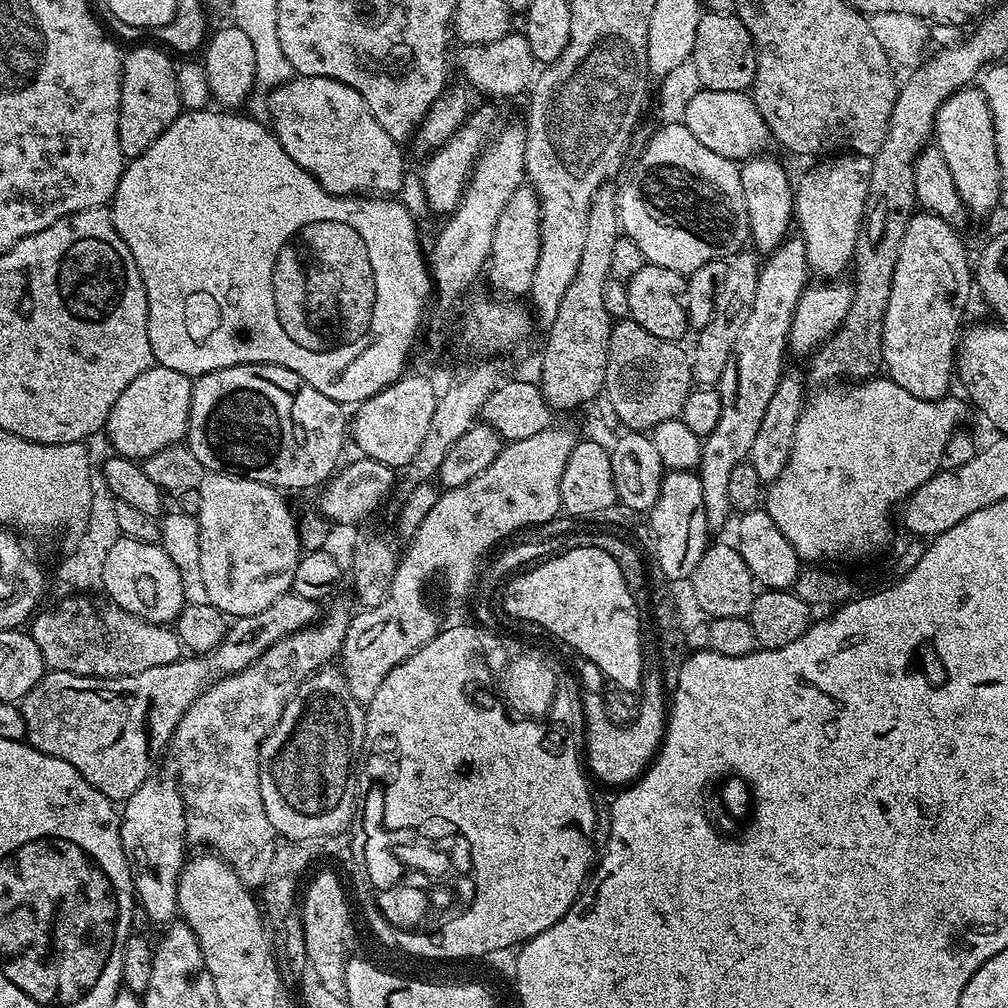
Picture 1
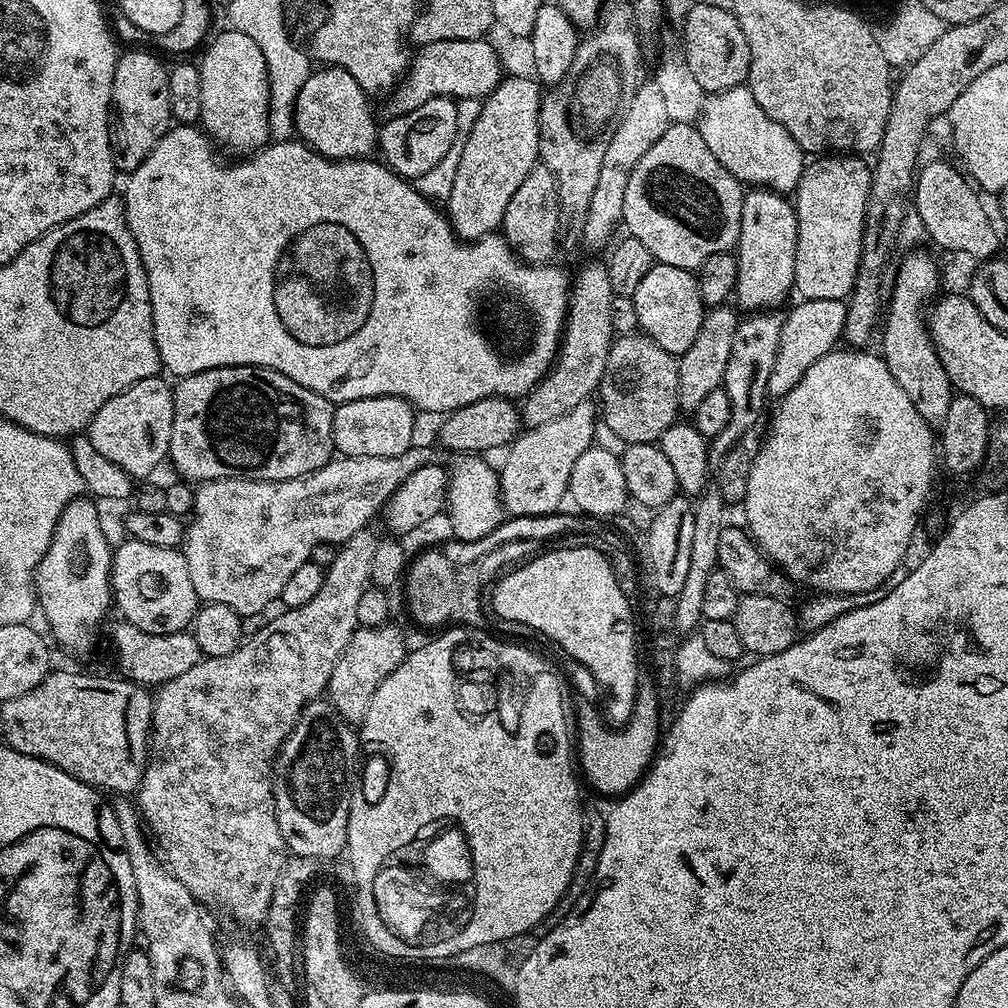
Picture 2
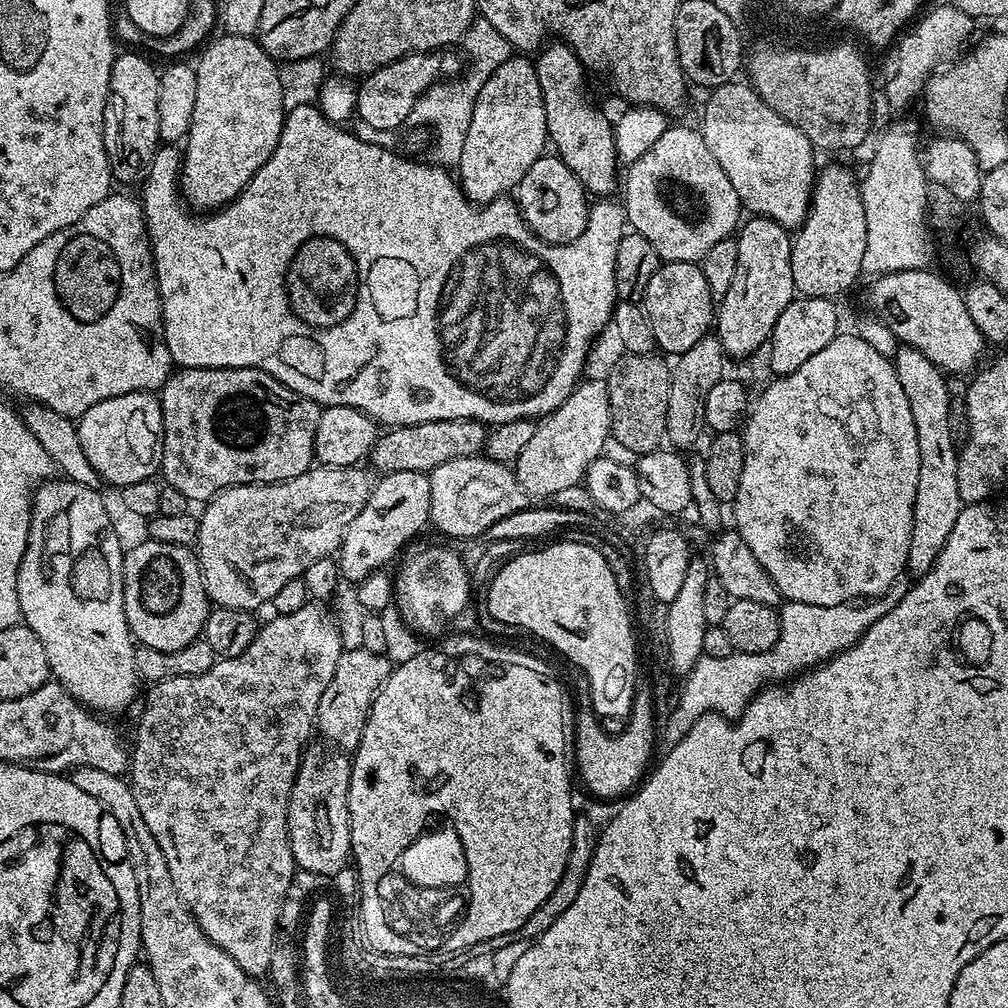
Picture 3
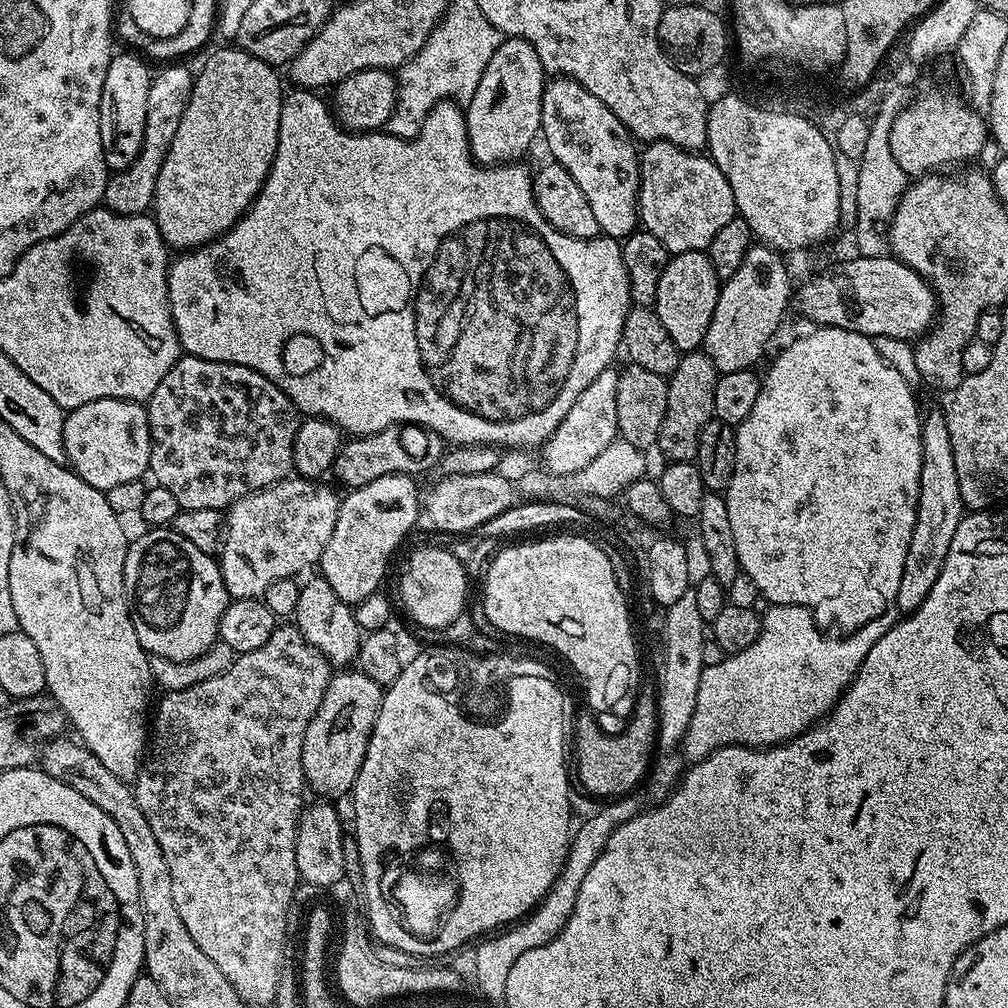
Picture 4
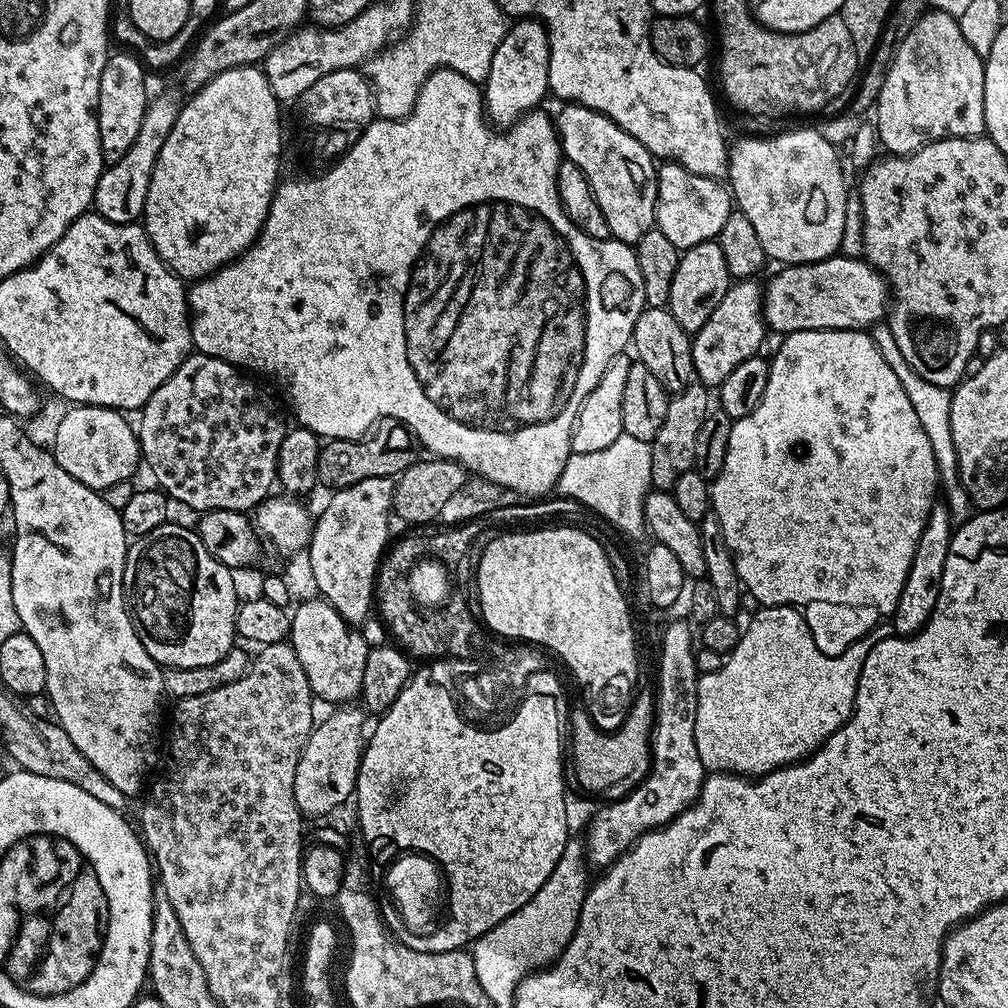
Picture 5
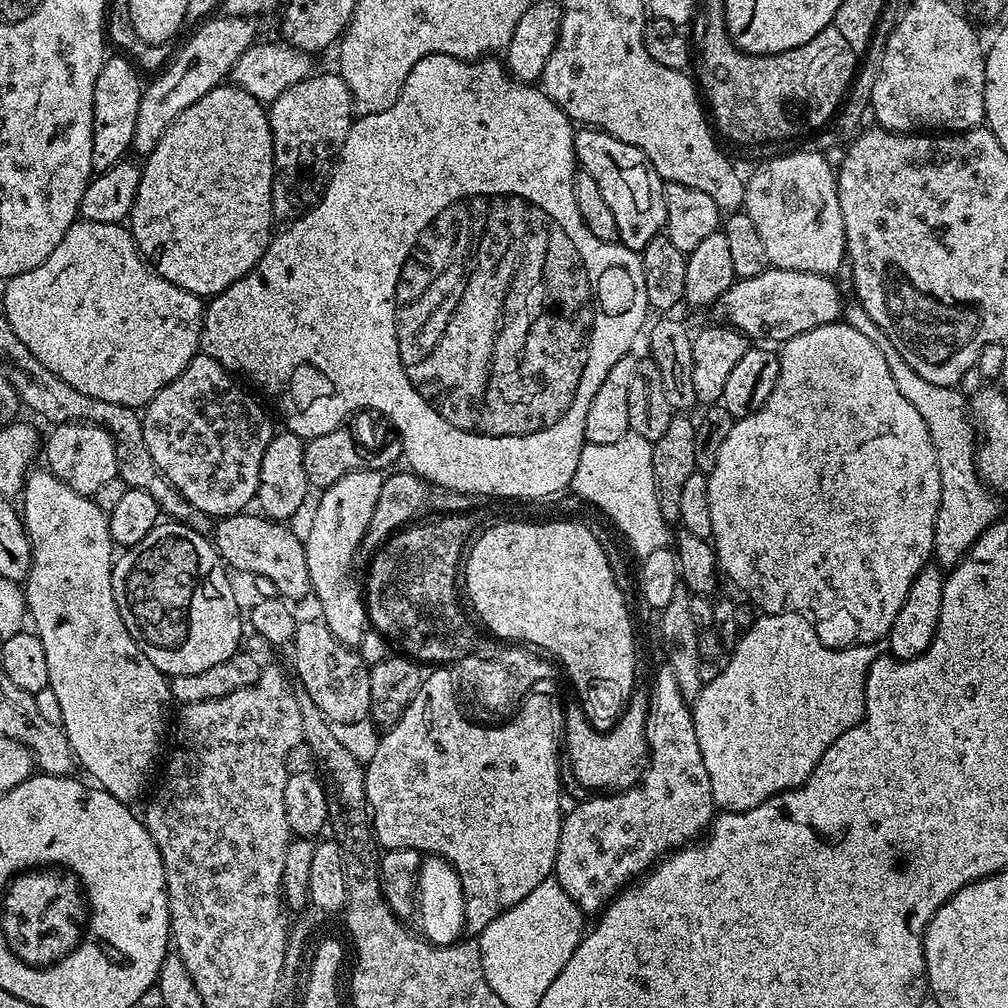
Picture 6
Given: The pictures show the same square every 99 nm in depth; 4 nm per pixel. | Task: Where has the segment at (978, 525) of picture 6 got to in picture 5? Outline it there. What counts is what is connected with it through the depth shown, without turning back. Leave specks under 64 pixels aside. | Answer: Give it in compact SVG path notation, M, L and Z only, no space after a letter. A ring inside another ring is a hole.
M887 330L873 331L871 337L878 346L882 358L886 358L890 370L894 370L894 374L898 374L898 382L902 382L902 390L906 390L906 398L910 398L910 403L918 414L918 422L922 422L922 430L926 430L926 438L930 438L930 446L934 450L938 469L938 480L943 488L942 496L946 501L949 516L956 522L967 520L970 515L970 501L966 490L960 484L960 475L956 473L956 451L954 450L954 438L950 434L951 391L942 386L934 386L934 382L926 382L926 378L919 376L910 366L910 362L906 362L906 358L902 358L902 350L898 350L898 342L894 342L891 332Z

